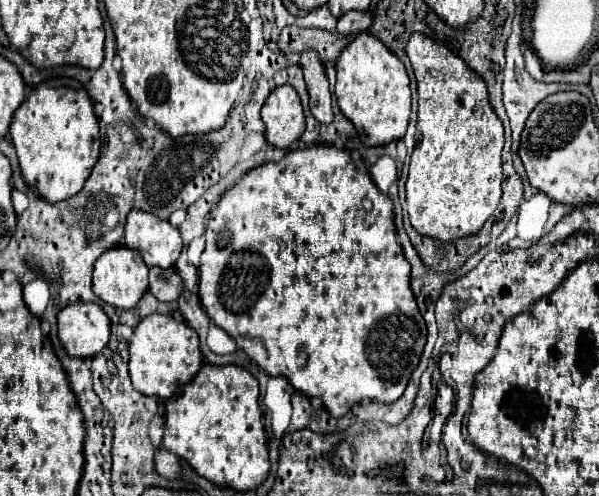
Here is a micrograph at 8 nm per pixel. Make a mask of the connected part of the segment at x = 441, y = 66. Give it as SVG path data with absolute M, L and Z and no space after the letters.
M411 34L409 42L407 42L407 56L409 56L409 60L413 64L413 70L415 70L417 94L419 94L419 120L417 120L417 132L415 132L415 148L413 148L413 154L411 154L409 176L407 176L407 184L405 184L405 190L407 190L407 210L409 210L411 226L419 234L429 236L429 238L435 238L435 240L441 240L441 242L453 242L453 240L459 240L459 238L465 238L465 236L473 236L473 234L477 234L483 228L483 224L495 212L495 208L499 206L499 200L501 200L503 124L501 124L501 120L497 118L495 110L491 108L491 104L487 100L487 88L485 88L485 82L481 80L481 76L477 76L459 56L453 56L453 52L449 52L449 48L445 48L439 42L433 42L425 34Z

